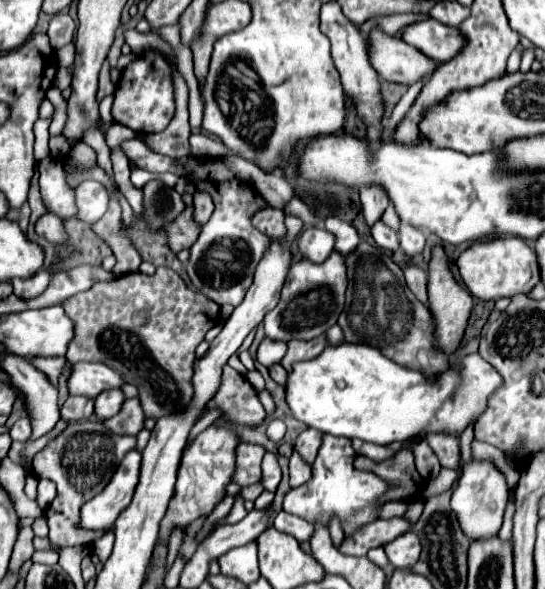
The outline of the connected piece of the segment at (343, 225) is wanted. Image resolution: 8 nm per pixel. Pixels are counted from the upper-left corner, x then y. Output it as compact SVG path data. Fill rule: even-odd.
M327 218L325 228L335 234L335 238L337 238L335 240L335 250L341 252L343 256L351 254L357 248L359 236L357 236L357 230L351 224L347 224L347 222L339 220L339 218Z

